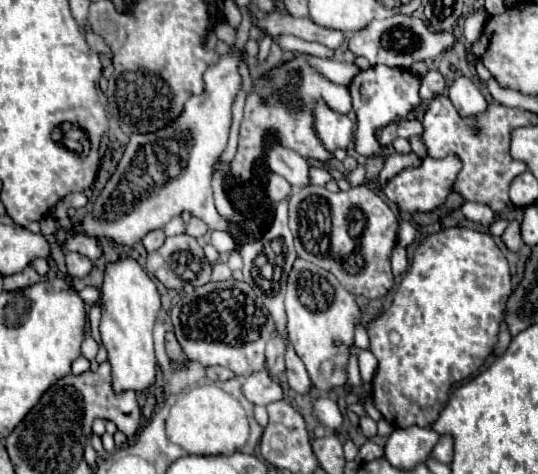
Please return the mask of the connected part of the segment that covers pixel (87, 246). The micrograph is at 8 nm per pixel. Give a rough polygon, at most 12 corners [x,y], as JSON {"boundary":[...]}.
{"boundary":[[72,235],[64,241],[64,251],[96,259],[102,249],[96,239]]}

